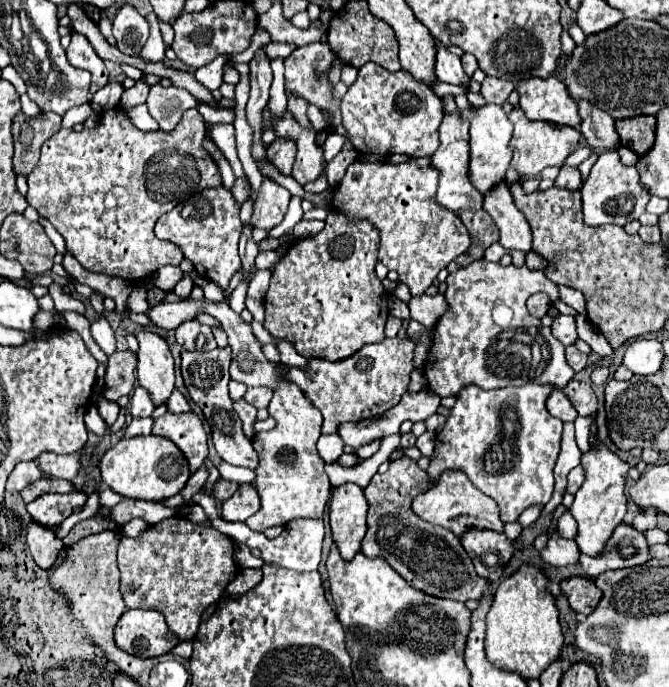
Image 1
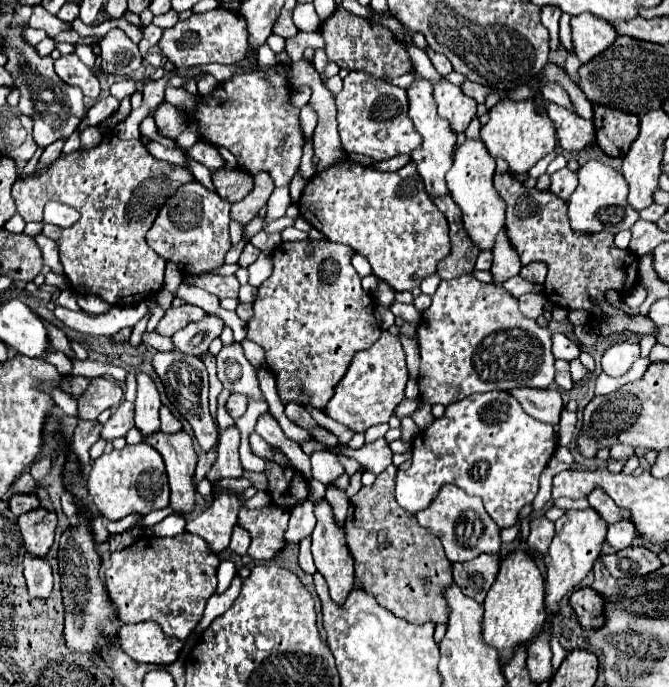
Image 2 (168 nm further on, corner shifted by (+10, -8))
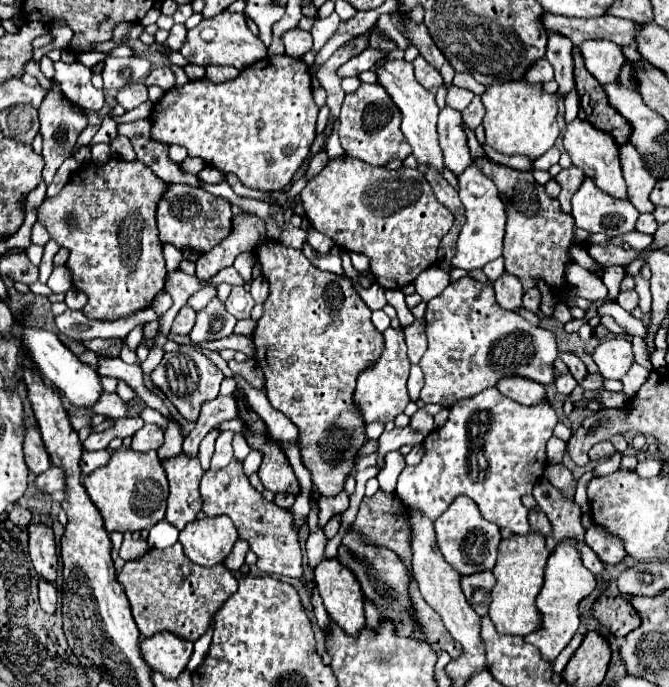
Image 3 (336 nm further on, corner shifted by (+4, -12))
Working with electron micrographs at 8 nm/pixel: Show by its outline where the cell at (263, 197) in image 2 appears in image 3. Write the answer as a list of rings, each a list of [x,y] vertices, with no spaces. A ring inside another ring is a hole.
[[[241,214],[233,218],[235,230],[213,250],[205,252],[195,262],[195,276],[201,282],[209,282],[221,268],[233,266],[233,260],[241,252],[253,252],[255,244],[265,238],[265,222],[259,216]]]

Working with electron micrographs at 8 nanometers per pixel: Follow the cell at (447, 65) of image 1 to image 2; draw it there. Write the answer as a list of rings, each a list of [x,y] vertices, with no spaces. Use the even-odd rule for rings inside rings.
[[[435,82],[433,96],[439,106],[439,116],[449,120],[455,132],[463,132],[477,112],[477,102],[465,96],[461,86],[451,82]]]

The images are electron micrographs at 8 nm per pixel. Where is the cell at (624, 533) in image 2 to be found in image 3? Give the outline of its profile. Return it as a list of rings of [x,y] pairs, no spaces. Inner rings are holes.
[[[591,526],[589,532],[585,534],[585,540],[603,564],[615,566],[625,558],[623,544],[619,544],[619,540],[615,540],[615,536],[607,536],[607,532],[603,532],[603,528]]]

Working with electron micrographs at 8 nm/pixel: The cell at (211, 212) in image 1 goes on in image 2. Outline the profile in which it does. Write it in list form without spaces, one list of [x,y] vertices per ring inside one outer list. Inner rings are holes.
[[[185,184],[185,188],[179,188],[161,208],[147,232],[147,244],[161,258],[177,264],[181,276],[213,274],[213,270],[225,264],[225,254],[231,248],[229,208],[231,204],[227,200],[221,200],[217,192],[207,190],[203,184]]]

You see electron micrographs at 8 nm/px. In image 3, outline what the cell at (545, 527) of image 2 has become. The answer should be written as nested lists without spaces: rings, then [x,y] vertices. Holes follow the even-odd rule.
[[[539,506],[529,510],[529,526],[531,526],[531,530],[537,530],[537,532],[541,532],[545,536],[551,534],[551,522],[547,520],[547,516],[543,514],[543,510]]]

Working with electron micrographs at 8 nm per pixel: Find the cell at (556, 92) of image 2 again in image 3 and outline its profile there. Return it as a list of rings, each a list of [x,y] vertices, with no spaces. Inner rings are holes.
[[[545,58],[537,60],[535,64],[531,64],[527,68],[527,72],[525,72],[525,80],[531,82],[531,84],[535,84],[535,82],[543,84],[543,82],[551,80],[551,76],[553,76],[553,68],[551,68],[551,64]]]

